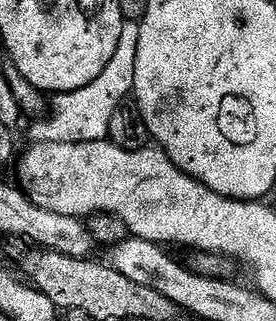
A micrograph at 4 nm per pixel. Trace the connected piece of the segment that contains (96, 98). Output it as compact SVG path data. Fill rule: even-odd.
M125 21L122 36L119 38L118 47L110 63L102 70L102 74L90 85L82 90L62 92L51 101L50 111L43 117L48 128L56 128L54 139L63 144L82 144L105 140L108 137L111 115L114 114L122 101L132 93L134 82L134 66L137 64L138 38L140 25L137 21ZM52 108L52 113L51 112ZM48 116L48 117L47 117Z

